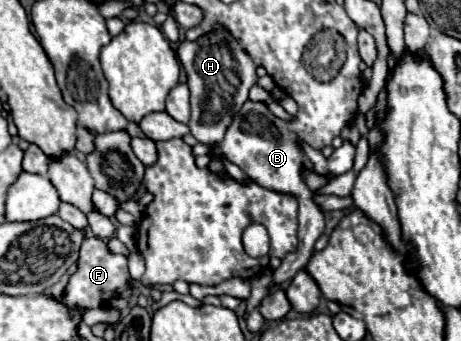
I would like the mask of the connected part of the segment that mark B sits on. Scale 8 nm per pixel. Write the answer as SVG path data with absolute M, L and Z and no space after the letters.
M248 100L244 104L244 108L238 112L236 120L230 124L224 140L220 142L220 150L230 162L240 166L244 170L244 174L248 178L252 178L256 184L260 184L264 188L278 190L278 192L288 192L300 200L300 212L298 212L300 248L296 252L288 254L282 260L280 268L274 270L270 288L280 286L284 282L290 282L296 276L296 272L308 264L308 260L312 256L314 242L324 232L324 214L318 208L318 204L312 200L312 192L308 190L308 186L304 184L304 180L300 176L300 166L304 162L304 154L296 144L296 134L292 130L288 130L288 124L284 120L276 118L264 102L250 102Z

